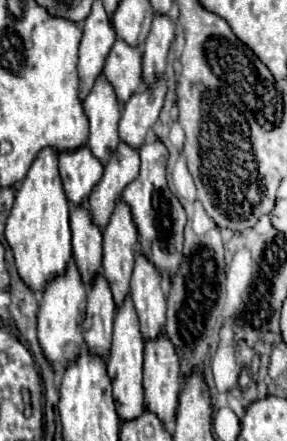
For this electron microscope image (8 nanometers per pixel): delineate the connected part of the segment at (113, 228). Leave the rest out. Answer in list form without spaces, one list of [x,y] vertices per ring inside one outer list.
[[[117,202],[109,224],[103,228],[103,276],[109,280],[115,304],[119,306],[123,298],[129,292],[129,280],[131,280],[131,270],[133,270],[133,260],[135,260],[135,248],[137,248],[137,228],[133,228],[133,216],[129,216],[129,208]]]

